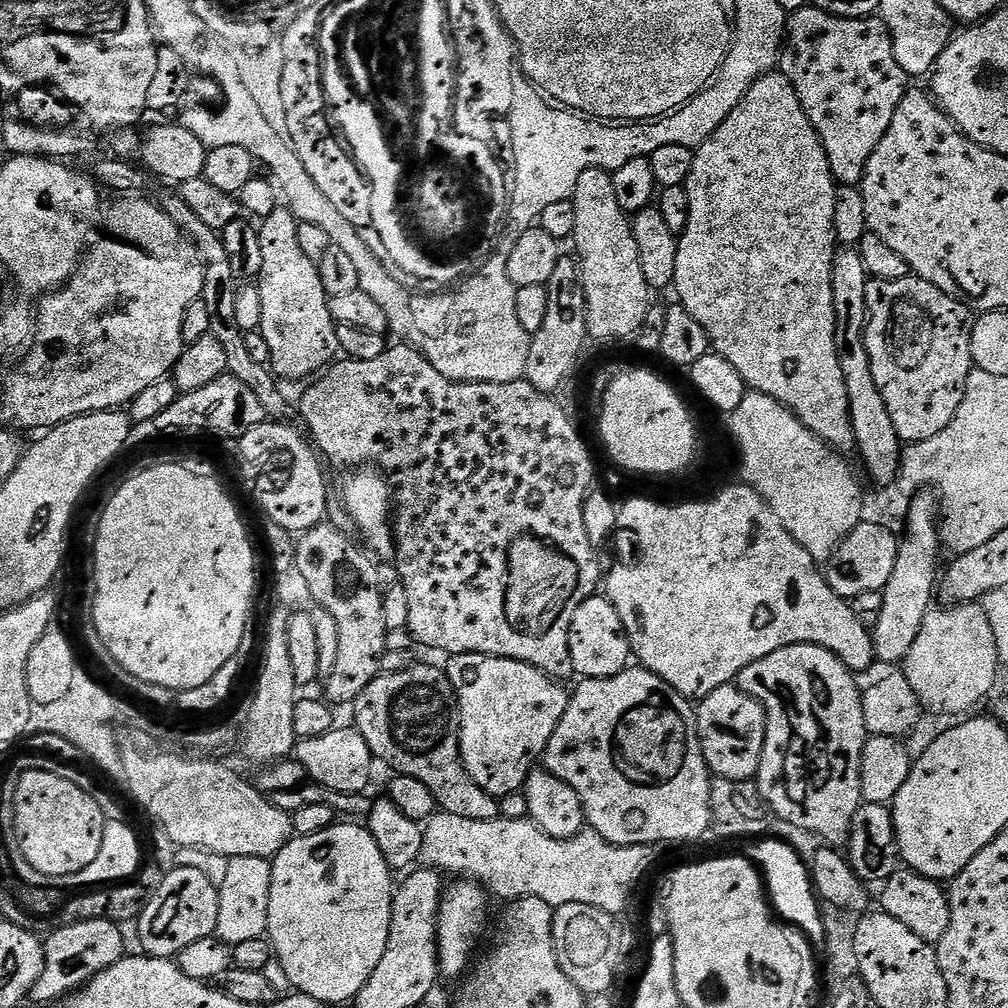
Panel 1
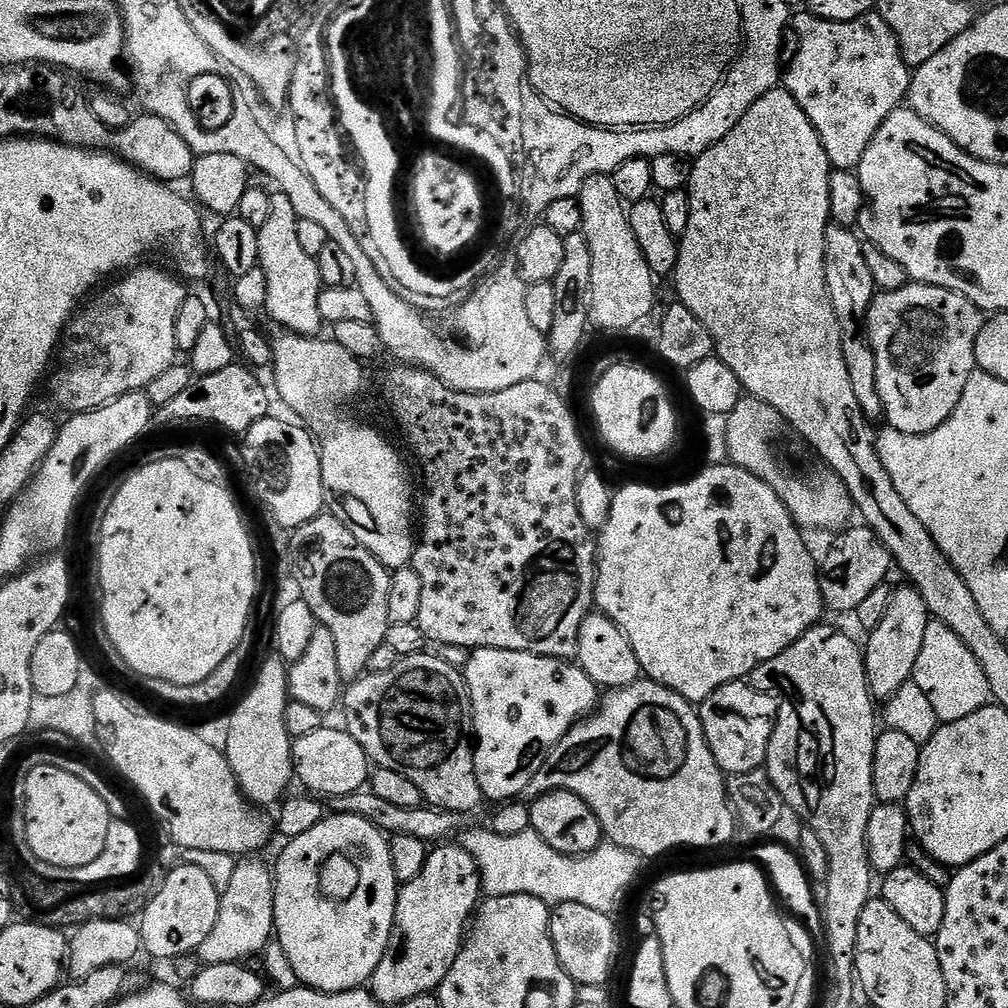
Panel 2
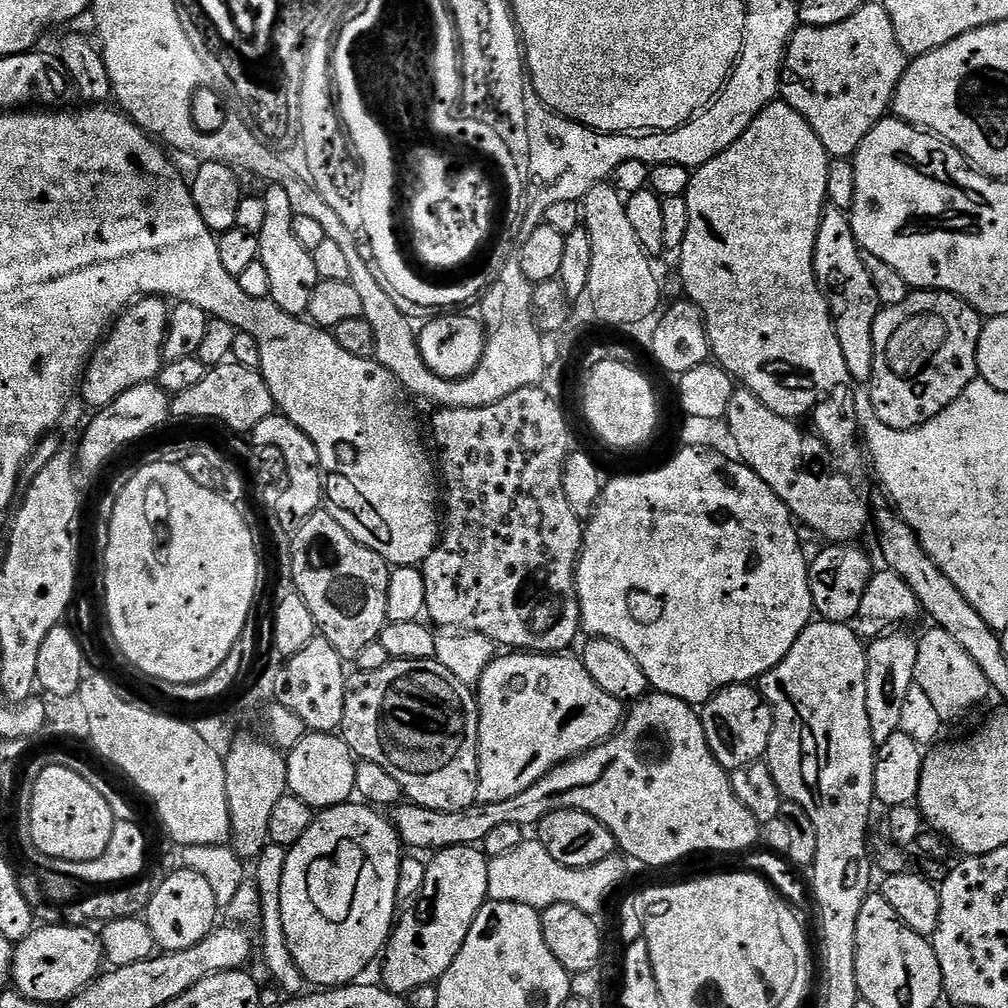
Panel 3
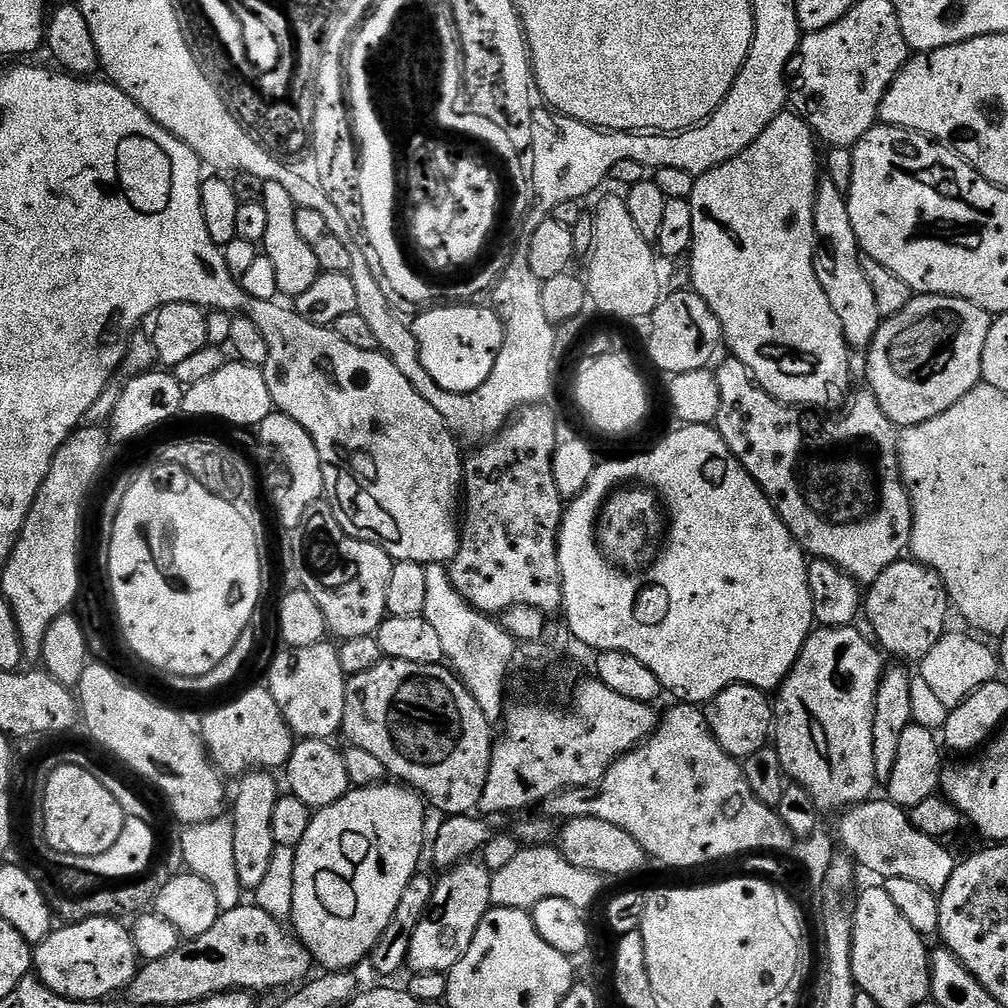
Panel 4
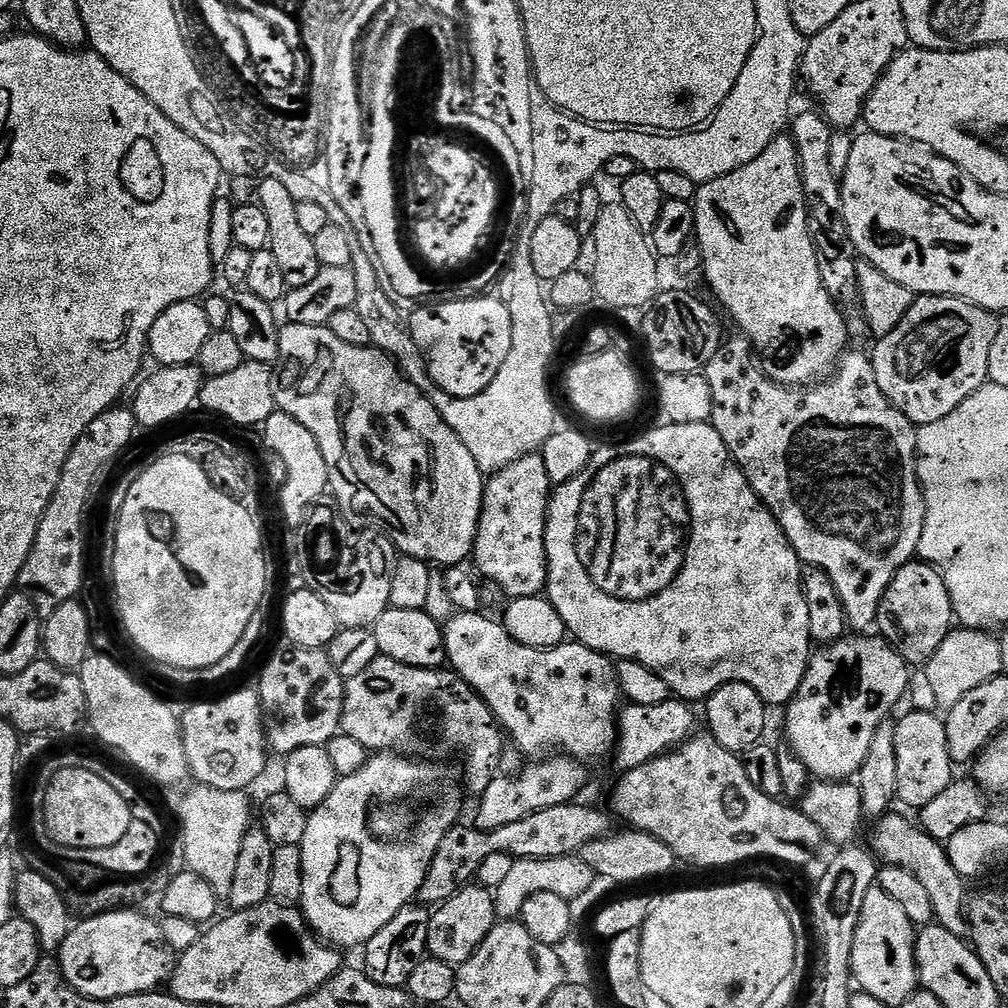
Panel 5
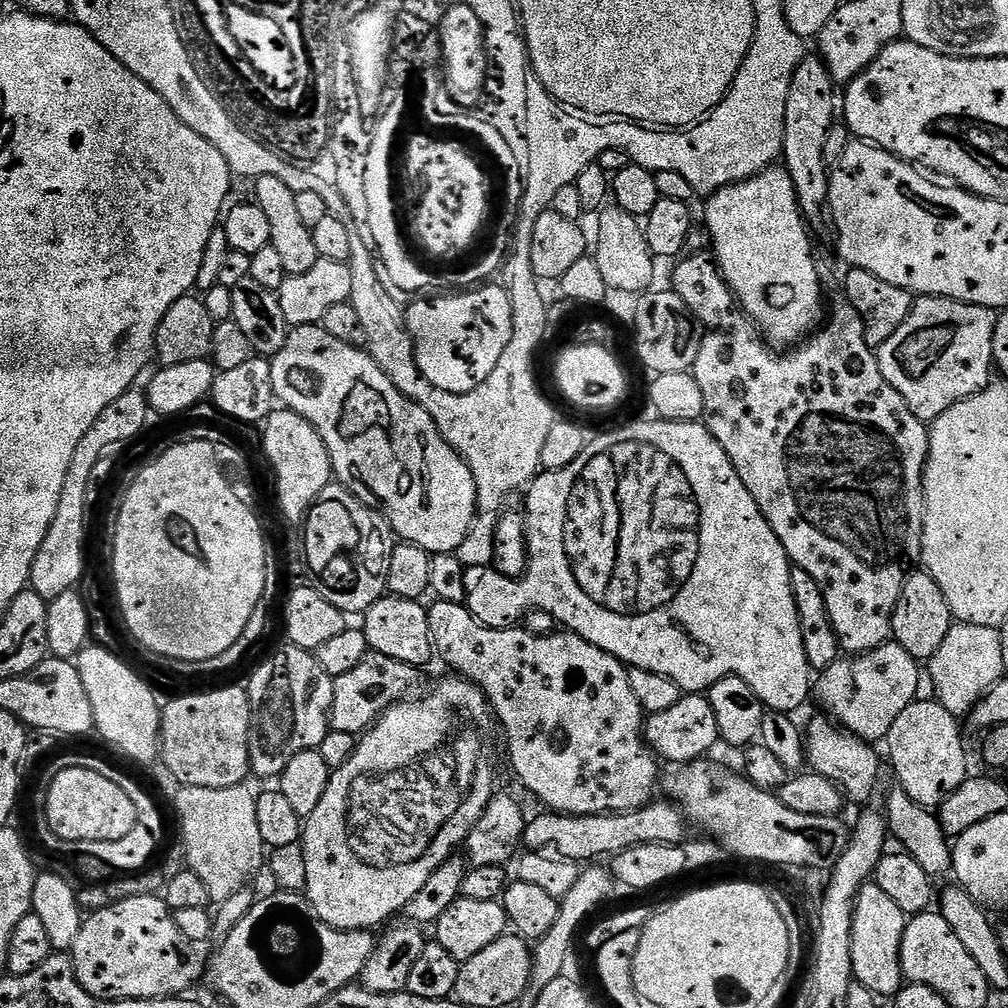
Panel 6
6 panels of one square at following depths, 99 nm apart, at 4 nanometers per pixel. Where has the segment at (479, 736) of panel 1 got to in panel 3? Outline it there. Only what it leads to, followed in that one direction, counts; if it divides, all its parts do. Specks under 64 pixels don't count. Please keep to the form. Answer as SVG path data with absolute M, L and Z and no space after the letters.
M512 650L504 655L508 656L500 654L489 662L489 665L485 668L485 672L481 674L478 687L474 692L476 703L480 705L478 801L481 805L506 802L510 798L518 798L518 794L522 794L522 790L530 790L530 786L534 786L534 782L541 780L557 764L564 764L567 760L573 760L583 752L590 751L591 748L596 747L602 741L610 739L619 730L626 715L626 708L622 701L610 694L606 694L606 690L602 690L602 686L598 686L598 682L594 682L594 678L590 678L583 659L576 657L575 660L572 654L541 654L539 652L526 652L523 650Z

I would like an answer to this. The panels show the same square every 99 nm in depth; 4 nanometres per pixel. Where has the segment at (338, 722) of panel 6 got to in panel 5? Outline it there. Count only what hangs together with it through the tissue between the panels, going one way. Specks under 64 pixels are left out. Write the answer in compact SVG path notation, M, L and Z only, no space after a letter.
M380 655L374 658L374 662L370 662L370 666L366 666L366 670L362 670L362 674L357 674L355 678L350 678L345 683L340 732L362 742L362 746L366 746L372 754L391 752L409 758L448 758L444 756L452 756L455 752L461 752L464 755L463 787L469 797L483 796L486 786L490 786L490 782L497 779L499 754L506 741L505 733L497 727L496 715L479 698L456 700L459 696L471 697L473 695L471 686L461 680L455 672L439 668L403 666L402 672L408 675L410 683L424 684L424 692L418 693L416 700L404 701L404 691L408 688L408 680L404 676L388 676L388 668L390 669L390 661Z

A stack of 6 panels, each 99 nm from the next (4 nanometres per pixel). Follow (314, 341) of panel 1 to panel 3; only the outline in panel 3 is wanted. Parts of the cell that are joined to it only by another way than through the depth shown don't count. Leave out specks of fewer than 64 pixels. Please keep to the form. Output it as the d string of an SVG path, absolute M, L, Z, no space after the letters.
M268 184L262 195L266 206L266 219L260 231L260 261L266 266L266 274L270 277L270 299L286 314L303 317L310 306L310 294L314 294L314 286L320 284L318 269L314 266L312 253L307 252L294 234L294 218L296 212L290 202L290 194L282 190L282 186Z

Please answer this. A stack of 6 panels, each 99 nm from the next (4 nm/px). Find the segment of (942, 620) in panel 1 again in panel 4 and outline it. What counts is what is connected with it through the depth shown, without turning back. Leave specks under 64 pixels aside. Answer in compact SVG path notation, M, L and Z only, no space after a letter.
M949 631L919 661L918 674L926 680L935 697L949 710L956 708L967 696L974 694L984 683L997 679L996 671L1002 668L997 653L983 644L975 635L963 636L960 632Z

